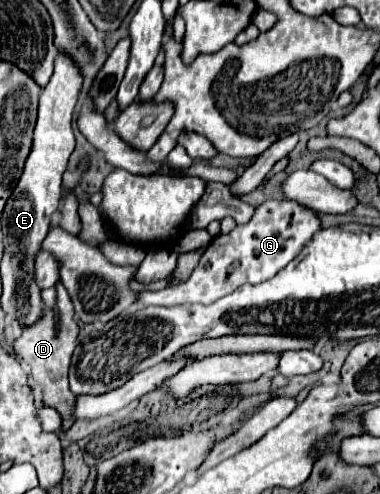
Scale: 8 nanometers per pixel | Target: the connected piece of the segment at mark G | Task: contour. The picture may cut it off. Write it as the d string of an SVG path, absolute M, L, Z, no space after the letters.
M266 200L260 208L256 208L256 214L248 224L236 226L230 234L212 238L208 250L202 254L198 266L186 282L158 292L144 290L136 306L174 306L192 302L210 304L234 292L242 284L258 284L268 280L282 270L318 230L320 220L310 208L304 208L294 200Z

